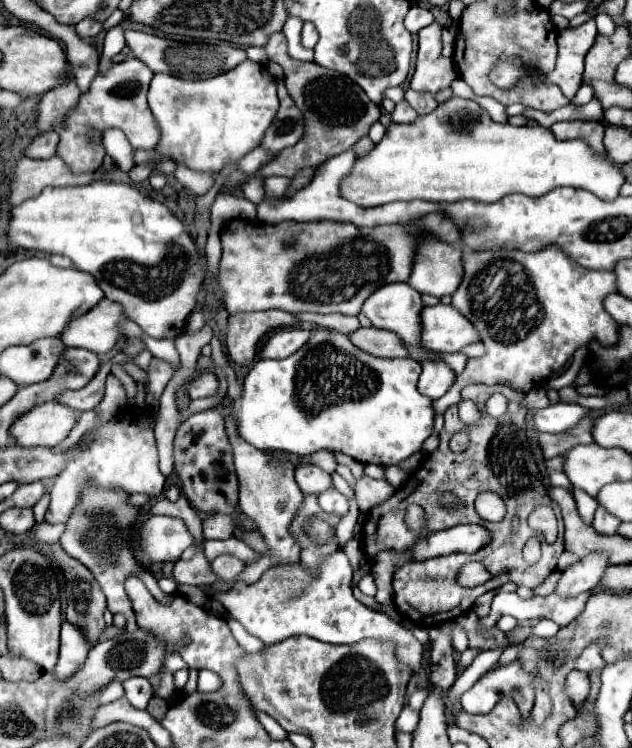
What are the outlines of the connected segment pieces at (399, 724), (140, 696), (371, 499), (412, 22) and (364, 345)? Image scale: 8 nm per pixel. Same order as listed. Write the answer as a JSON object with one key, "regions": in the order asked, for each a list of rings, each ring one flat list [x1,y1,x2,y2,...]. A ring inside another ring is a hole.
{"regions":[[[408,706,402,710,402,714,396,720,396,732,412,732,418,724,418,714,412,712]],[[128,678,124,682,124,692,126,692,126,698,128,702,134,706,134,708,140,708,144,710,152,698,152,688,150,688,150,682,148,678]],[[362,474,352,488,354,488,354,494,356,494,358,506,364,512,368,512,394,494,394,486,392,486,392,490,390,490,390,486,392,484,388,484,386,480,374,480,374,478]],[[412,6,410,8,410,12,406,14,406,20,404,20,404,26,406,26,406,30,408,32,412,32,412,34,416,34,418,30,422,30,424,26,428,26,428,24,432,24,432,14,426,10,426,8,422,8,422,6]],[[358,328,356,332,348,334,348,338,354,342,354,346,358,346,358,350,366,352,366,354,374,354,376,358,404,358,408,356,404,346,400,344,400,338,390,332,390,330,382,330,382,328]]]}

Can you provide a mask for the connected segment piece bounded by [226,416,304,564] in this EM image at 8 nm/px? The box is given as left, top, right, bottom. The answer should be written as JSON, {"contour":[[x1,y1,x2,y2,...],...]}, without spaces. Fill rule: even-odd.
{"contour":[[226,416,226,434,234,448,234,466,240,480,240,500,238,500,240,510,256,522,258,532,264,536,272,556,278,556,284,564,299,562,300,544,290,532,290,524,302,506,304,494,294,482,294,468,284,458,276,460,264,450,256,450,254,446,246,444,236,434,236,428,230,416]]}

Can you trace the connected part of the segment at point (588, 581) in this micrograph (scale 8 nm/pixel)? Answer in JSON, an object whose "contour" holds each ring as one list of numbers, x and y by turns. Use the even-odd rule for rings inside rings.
{"contour":[[606,554,584,556,576,564,568,566,566,570,560,572,560,580,556,584,554,594,562,596,562,598,572,598,582,592,594,590,602,578,606,566,608,566]]}

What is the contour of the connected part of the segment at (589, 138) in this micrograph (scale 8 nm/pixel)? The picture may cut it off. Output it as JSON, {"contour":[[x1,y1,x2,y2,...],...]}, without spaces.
{"contour":[[556,122,550,126,550,132,556,140,586,140,596,154,606,154,602,144,604,124,600,122]]}

